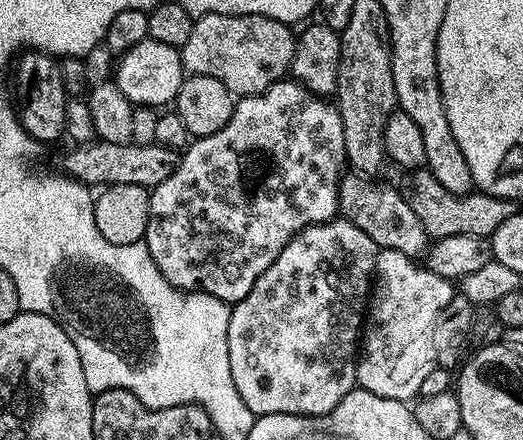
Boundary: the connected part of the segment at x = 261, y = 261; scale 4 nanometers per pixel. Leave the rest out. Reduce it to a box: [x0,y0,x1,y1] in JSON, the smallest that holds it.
[143,79,344,303]

